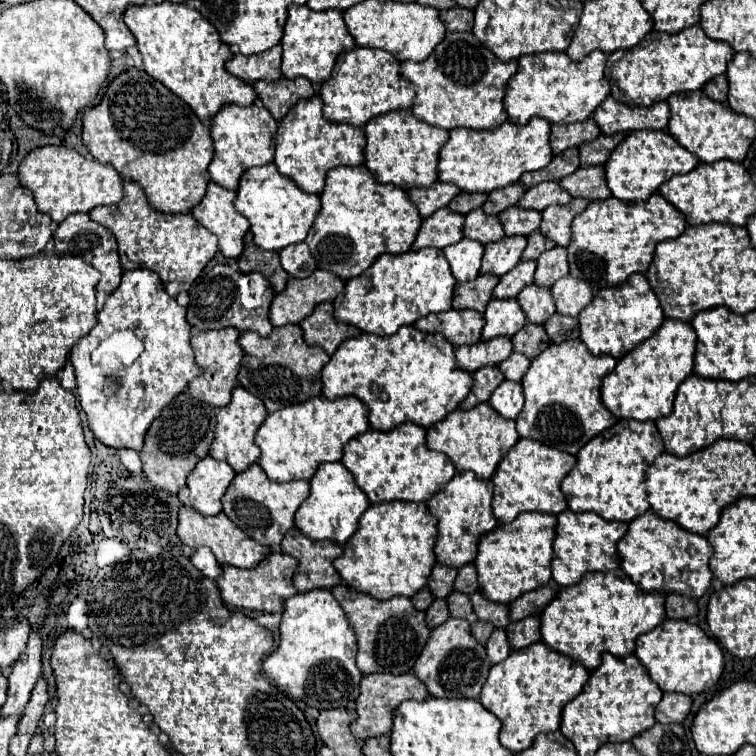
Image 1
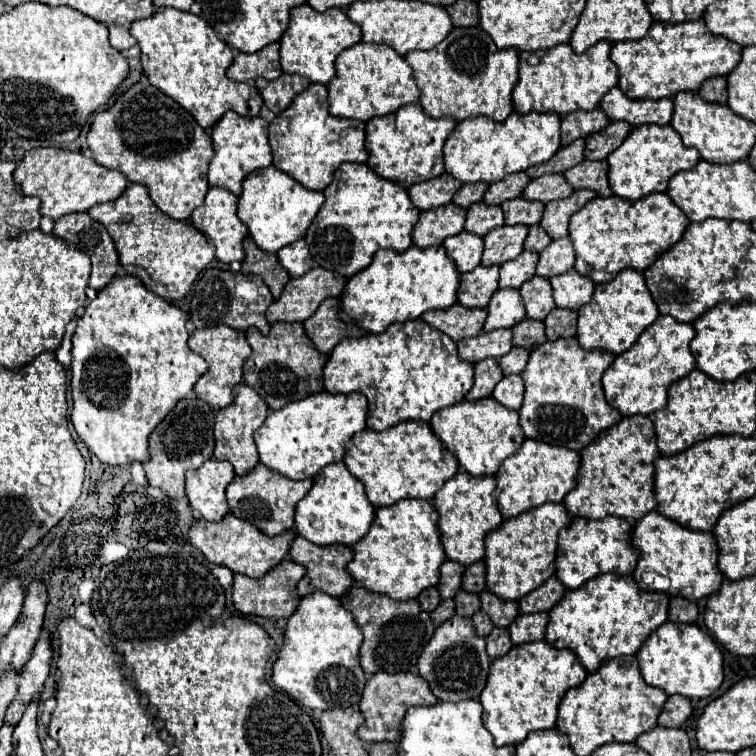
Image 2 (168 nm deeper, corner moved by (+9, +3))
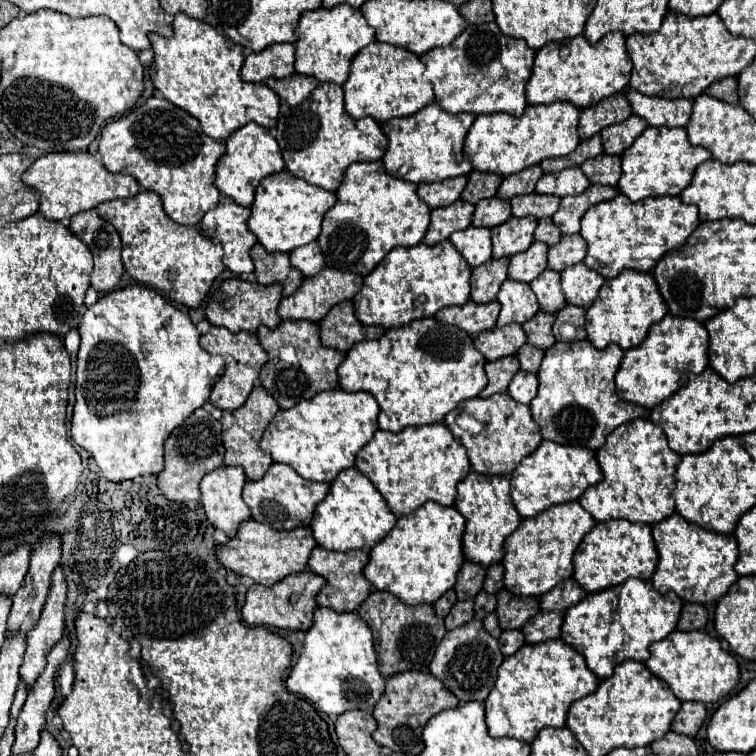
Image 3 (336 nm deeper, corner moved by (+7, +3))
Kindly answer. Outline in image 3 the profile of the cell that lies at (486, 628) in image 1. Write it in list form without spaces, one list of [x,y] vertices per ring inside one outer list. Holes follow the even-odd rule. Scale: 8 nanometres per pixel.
[[[489,613],[489,615],[483,619],[483,627],[485,627],[485,631],[487,631],[491,637],[499,637],[499,633],[501,633],[501,627],[499,627],[499,621],[497,621],[497,615],[495,615],[495,613]]]

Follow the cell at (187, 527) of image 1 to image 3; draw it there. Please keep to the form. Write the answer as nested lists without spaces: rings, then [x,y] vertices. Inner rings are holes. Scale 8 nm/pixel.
[[[249,519],[239,525],[237,535],[233,539],[229,539],[227,545],[225,543],[217,545],[217,559],[223,567],[235,571],[237,575],[247,575],[255,583],[271,587],[273,583],[281,581],[283,577],[303,571],[307,565],[309,553],[315,545],[317,543],[311,537],[309,527],[299,527],[293,531],[275,531],[263,523]]]

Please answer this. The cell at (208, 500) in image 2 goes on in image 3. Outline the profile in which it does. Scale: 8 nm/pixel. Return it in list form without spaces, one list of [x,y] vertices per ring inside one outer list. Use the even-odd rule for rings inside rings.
[[[219,467],[207,473],[201,483],[201,505],[213,527],[225,531],[227,537],[237,533],[241,521],[249,519],[249,509],[241,499],[243,483],[247,481],[241,467]]]

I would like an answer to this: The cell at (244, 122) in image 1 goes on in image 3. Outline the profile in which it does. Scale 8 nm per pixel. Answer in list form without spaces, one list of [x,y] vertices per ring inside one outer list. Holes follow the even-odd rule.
[[[247,123],[241,129],[233,131],[231,137],[227,137],[227,149],[215,167],[215,185],[221,195],[227,195],[239,205],[249,207],[253,203],[255,187],[259,185],[259,181],[283,169],[285,169],[285,163],[281,157],[281,149],[273,139],[273,135],[269,133],[269,129],[257,123]]]

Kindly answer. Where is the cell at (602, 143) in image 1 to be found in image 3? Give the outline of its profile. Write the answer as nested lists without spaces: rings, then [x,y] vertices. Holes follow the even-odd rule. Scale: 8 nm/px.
[[[631,115],[627,121],[619,125],[609,125],[601,131],[601,141],[603,141],[603,153],[611,155],[621,155],[625,149],[631,147],[635,137],[643,133],[647,123],[635,115]]]

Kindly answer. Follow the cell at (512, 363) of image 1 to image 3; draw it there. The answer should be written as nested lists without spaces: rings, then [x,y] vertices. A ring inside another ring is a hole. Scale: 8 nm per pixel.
[[[523,345],[523,349],[517,351],[517,359],[519,359],[519,365],[523,371],[529,371],[529,373],[535,373],[541,365],[541,359],[543,359],[543,349],[535,349],[533,345]]]

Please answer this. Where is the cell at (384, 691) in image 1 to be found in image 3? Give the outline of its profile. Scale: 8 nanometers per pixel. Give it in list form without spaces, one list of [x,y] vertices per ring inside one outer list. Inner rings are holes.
[[[407,671],[407,673],[397,673],[395,677],[387,679],[385,691],[381,699],[375,703],[373,717],[377,721],[377,729],[371,733],[371,737],[381,745],[391,751],[403,751],[407,755],[419,755],[423,749],[423,739],[419,733],[423,731],[423,725],[437,713],[445,709],[457,707],[459,701],[453,693],[449,693],[443,683],[431,673],[421,673],[421,671]]]

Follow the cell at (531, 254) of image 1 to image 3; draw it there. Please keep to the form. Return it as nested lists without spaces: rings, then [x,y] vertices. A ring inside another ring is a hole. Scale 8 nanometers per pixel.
[[[545,217],[545,219],[539,219],[539,225],[537,225],[537,229],[535,229],[535,241],[541,241],[541,243],[553,247],[559,239],[561,239],[561,233],[559,233],[559,229],[553,225],[553,221],[547,219],[547,217]]]

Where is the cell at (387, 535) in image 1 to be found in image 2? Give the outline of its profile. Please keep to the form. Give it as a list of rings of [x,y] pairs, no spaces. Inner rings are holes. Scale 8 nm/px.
[[[401,499],[391,507],[379,507],[369,533],[353,547],[353,561],[347,565],[349,573],[365,589],[397,601],[419,597],[423,589],[439,583],[439,567],[447,559],[437,521],[437,509],[425,499]]]

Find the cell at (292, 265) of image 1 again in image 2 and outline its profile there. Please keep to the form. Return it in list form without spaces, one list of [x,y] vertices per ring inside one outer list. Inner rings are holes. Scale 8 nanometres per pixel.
[[[301,239],[301,241],[295,241],[287,247],[283,247],[279,253],[277,253],[281,265],[289,271],[291,277],[301,277],[305,275],[309,269],[313,269],[313,259],[309,255],[309,249],[307,249],[307,243]]]

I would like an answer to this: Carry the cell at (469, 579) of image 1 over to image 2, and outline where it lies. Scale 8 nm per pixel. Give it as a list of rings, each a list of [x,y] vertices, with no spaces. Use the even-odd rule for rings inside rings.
[[[473,563],[467,567],[463,577],[463,589],[469,593],[481,593],[485,589],[485,563]]]

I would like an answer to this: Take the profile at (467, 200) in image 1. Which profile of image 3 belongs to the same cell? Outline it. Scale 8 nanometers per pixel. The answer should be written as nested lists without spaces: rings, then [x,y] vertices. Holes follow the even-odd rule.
[[[469,173],[469,181],[467,187],[463,189],[461,199],[467,203],[477,203],[485,197],[495,197],[501,179],[503,177],[493,173]]]

